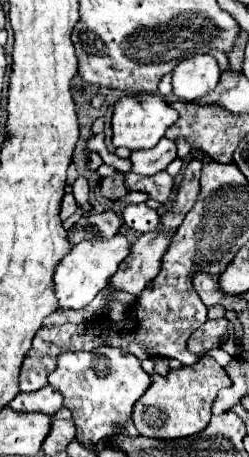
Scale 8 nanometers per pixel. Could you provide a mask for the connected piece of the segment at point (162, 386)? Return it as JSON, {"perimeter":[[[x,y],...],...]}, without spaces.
{"perimeter":[[[201,356],[193,366],[181,366],[169,370],[167,376],[153,374],[149,390],[137,400],[133,410],[133,422],[141,436],[151,438],[183,438],[201,432],[211,420],[211,404],[217,392],[225,386],[231,386],[227,372],[211,358]]]}

